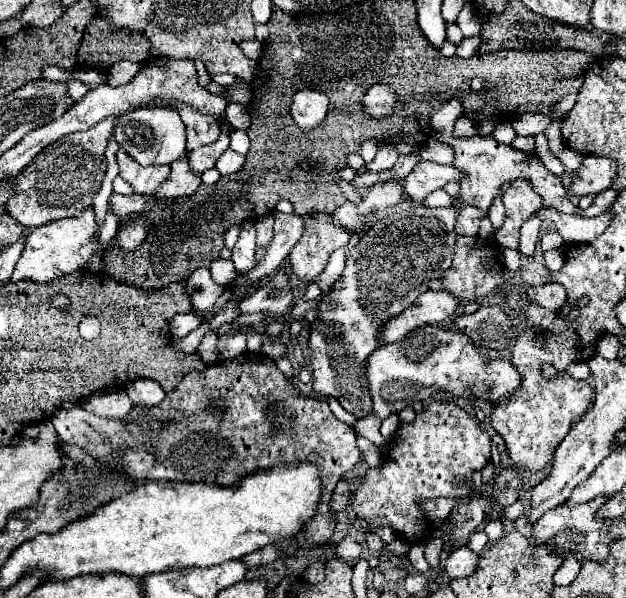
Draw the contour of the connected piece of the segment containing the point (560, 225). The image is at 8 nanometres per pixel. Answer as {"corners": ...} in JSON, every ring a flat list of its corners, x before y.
{"corners":[[540,208,536,216,542,222,552,222,552,228,556,228,558,234,570,242,590,242,598,238,610,222,610,214,586,218,586,216,574,216,574,214,558,214,556,210,550,210,550,208]]}

